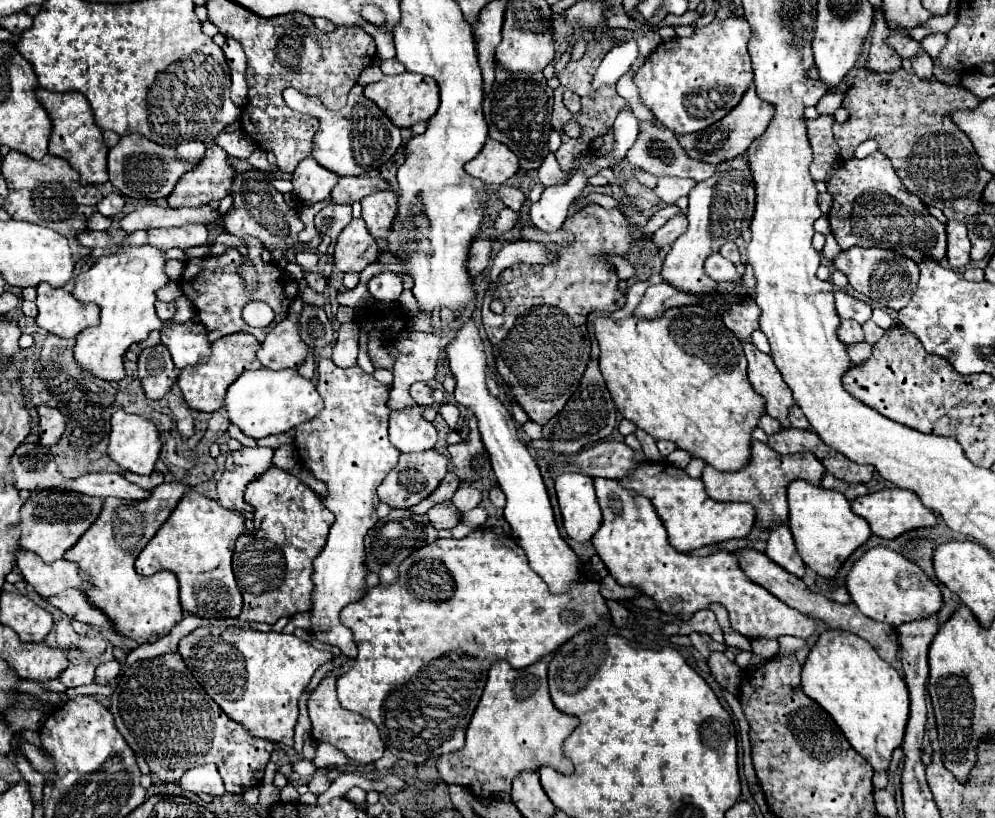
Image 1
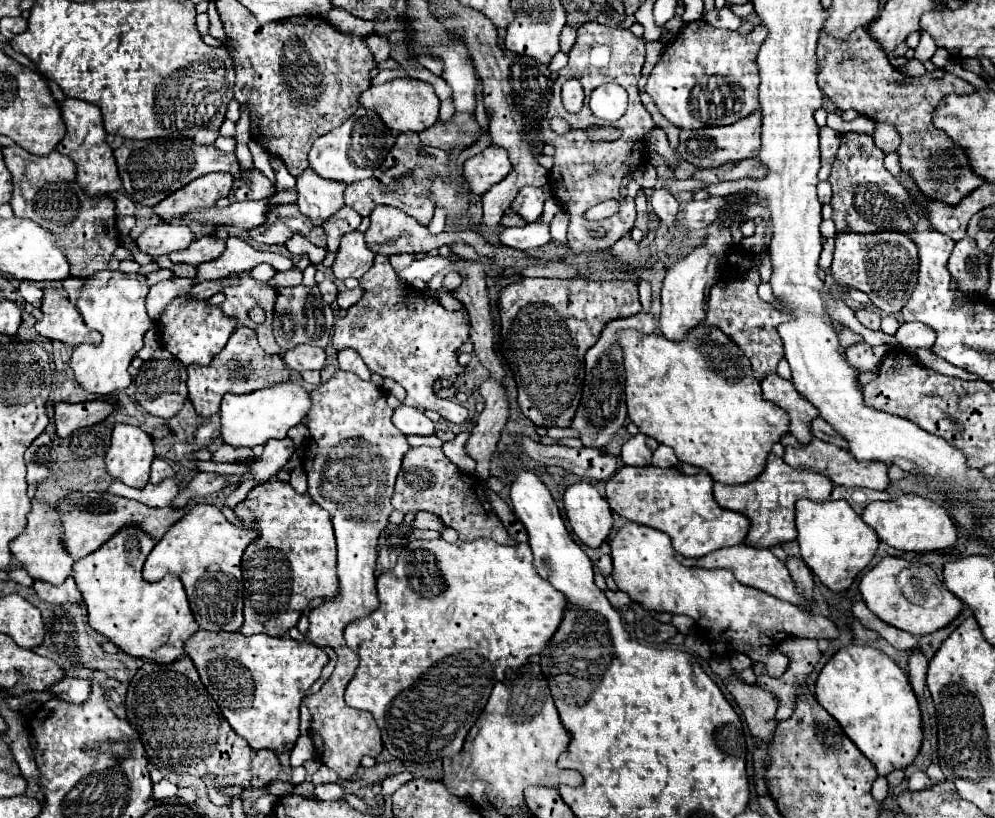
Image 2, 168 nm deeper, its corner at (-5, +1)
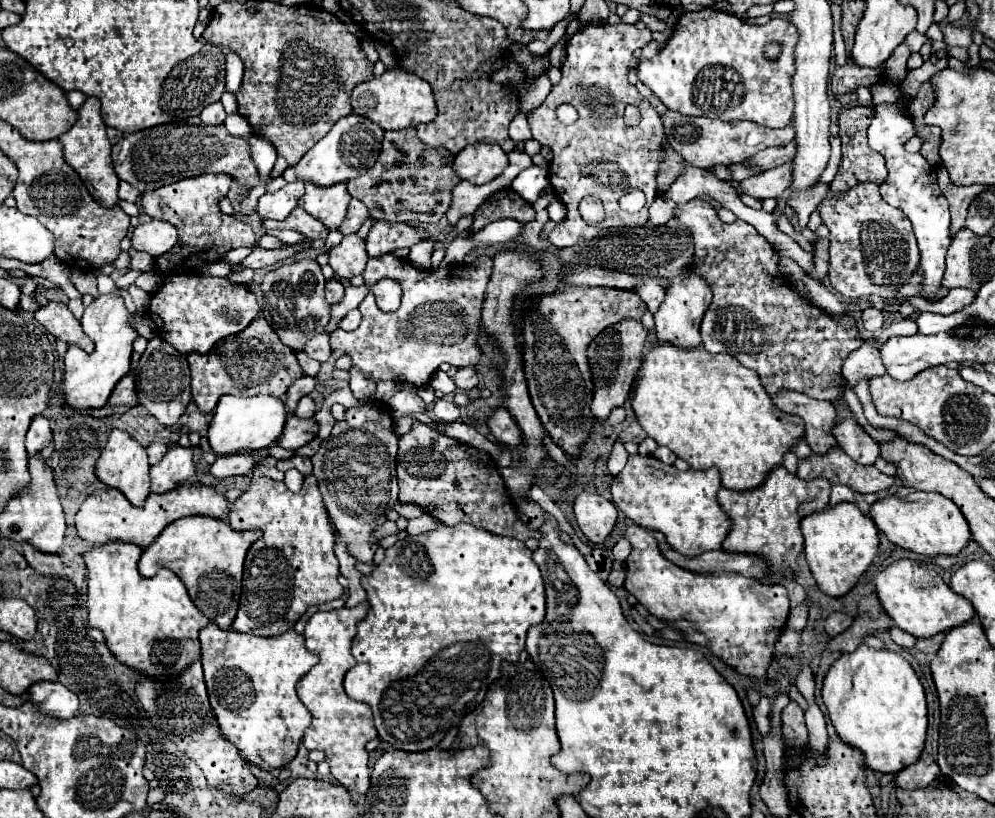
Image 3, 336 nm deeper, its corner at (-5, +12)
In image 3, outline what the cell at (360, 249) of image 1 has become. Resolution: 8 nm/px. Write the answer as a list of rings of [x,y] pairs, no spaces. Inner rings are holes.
[[[357,233],[343,237],[343,241],[329,251],[329,265],[333,267],[335,275],[341,279],[351,279],[355,275],[361,275],[365,271],[367,259],[369,255],[365,249],[365,241]]]

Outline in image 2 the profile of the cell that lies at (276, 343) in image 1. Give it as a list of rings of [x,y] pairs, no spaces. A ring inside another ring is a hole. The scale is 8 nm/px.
[[[297,346],[295,350],[285,352],[283,362],[295,370],[295,372],[305,372],[305,370],[323,370],[325,366],[325,350],[317,346]]]

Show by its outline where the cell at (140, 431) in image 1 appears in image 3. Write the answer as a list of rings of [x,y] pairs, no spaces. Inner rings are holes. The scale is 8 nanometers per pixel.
[[[113,429],[111,435],[109,435],[109,441],[105,445],[105,449],[101,451],[99,459],[97,459],[97,467],[95,467],[95,473],[97,477],[109,485],[109,487],[115,487],[115,489],[121,489],[121,493],[133,503],[133,505],[143,505],[143,501],[147,499],[149,495],[149,485],[151,485],[151,479],[149,479],[149,457],[147,457],[147,451],[143,445],[139,445],[137,439],[133,439],[127,431],[121,431],[121,429]]]

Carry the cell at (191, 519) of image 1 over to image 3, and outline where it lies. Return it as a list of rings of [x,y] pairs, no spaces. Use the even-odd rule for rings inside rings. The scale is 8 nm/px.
[[[189,515],[167,525],[161,535],[143,551],[139,559],[139,573],[143,577],[153,577],[161,567],[171,569],[185,583],[197,609],[221,629],[231,629],[241,597],[245,553],[259,537],[259,529],[235,531],[223,519],[209,515]]]

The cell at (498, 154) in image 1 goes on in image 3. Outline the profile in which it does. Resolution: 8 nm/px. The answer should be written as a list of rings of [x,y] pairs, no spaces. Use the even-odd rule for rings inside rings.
[[[475,143],[459,151],[455,157],[455,171],[461,179],[483,185],[493,181],[509,165],[507,153],[493,143]]]

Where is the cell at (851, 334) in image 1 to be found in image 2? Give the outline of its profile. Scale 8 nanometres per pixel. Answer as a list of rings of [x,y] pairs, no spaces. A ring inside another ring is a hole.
[[[861,342],[861,344],[847,348],[845,356],[847,356],[847,362],[851,366],[855,366],[857,372],[873,372],[873,374],[879,372],[881,362],[875,358],[875,354],[867,342]]]

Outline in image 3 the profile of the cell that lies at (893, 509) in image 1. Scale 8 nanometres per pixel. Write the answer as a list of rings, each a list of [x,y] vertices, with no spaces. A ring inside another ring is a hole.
[[[915,491],[907,497],[885,497],[871,505],[869,515],[877,529],[883,531],[891,543],[921,555],[955,555],[971,539],[971,531],[963,513],[951,499],[943,497],[941,493]]]

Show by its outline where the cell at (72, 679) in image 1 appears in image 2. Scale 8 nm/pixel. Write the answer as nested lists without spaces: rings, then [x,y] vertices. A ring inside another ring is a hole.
[[[63,678],[53,688],[49,688],[49,692],[55,698],[59,696],[63,702],[69,702],[69,704],[85,702],[85,698],[89,698],[89,690],[91,690],[91,684],[79,678]]]

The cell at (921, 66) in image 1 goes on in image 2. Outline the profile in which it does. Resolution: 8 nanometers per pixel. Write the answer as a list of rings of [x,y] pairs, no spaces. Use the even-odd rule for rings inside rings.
[[[921,32],[921,42],[919,42],[917,50],[915,50],[915,58],[917,58],[919,62],[927,62],[927,60],[931,60],[931,56],[935,54],[935,50],[937,50],[937,46],[935,46],[933,38],[931,38],[927,32]]]

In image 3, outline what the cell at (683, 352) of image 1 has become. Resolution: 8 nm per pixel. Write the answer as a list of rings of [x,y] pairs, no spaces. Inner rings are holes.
[[[673,343],[647,345],[645,357],[641,359],[641,367],[635,373],[631,405],[643,431],[659,445],[669,447],[693,469],[717,467],[721,473],[723,487],[741,491],[759,487],[765,481],[767,473],[783,461],[783,453],[791,449],[795,439],[803,437],[805,429],[801,417],[783,413],[771,403],[771,397],[765,393],[755,371],[745,369],[729,353],[713,355],[703,347],[683,349]]]

